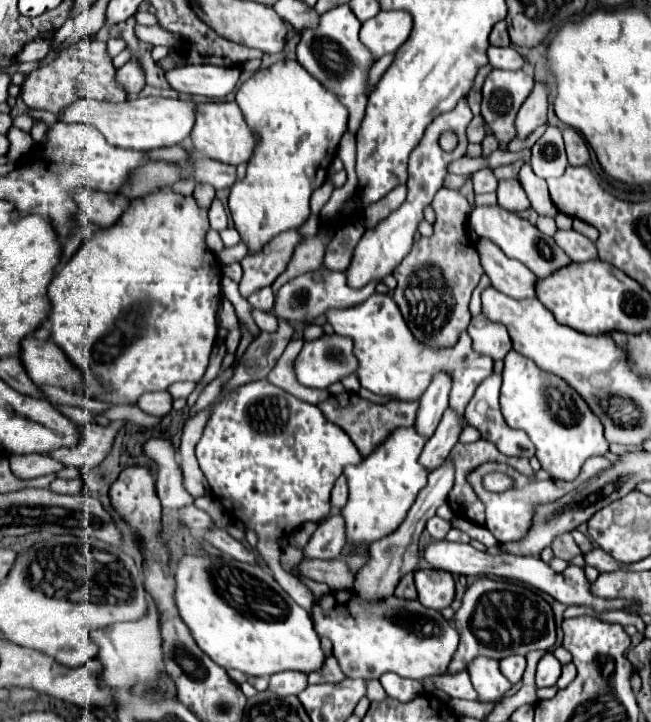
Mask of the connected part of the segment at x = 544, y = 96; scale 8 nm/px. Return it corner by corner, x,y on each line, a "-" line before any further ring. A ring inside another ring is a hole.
536,83
524,105
520,107
514,127
516,127
516,137
518,139
528,139
530,133
546,123
546,113
548,113
548,89
542,83

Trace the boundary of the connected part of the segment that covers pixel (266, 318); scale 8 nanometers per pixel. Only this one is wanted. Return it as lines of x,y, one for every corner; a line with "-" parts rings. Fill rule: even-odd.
252,309
252,319
260,327
260,331
276,331
276,327
278,327
276,317
272,313
268,313
268,311

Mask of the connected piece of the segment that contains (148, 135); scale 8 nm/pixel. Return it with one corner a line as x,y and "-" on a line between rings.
164,97
128,99
124,103
100,103
100,101
80,99
72,107
68,107
68,111
64,111
58,119
66,123
92,123
114,147
152,151
178,145
190,137
196,121
196,103
184,99
164,99

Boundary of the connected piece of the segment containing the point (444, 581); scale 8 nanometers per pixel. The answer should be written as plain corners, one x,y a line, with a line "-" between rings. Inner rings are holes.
418,569
414,571
414,583
418,591
418,601
428,609
450,607
454,599
454,579
448,571

